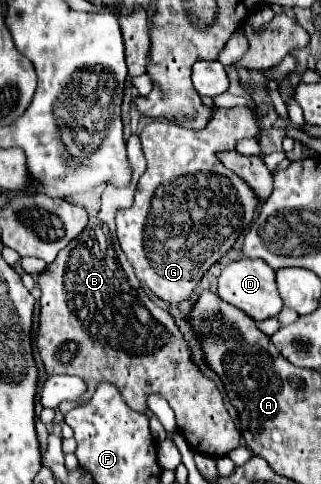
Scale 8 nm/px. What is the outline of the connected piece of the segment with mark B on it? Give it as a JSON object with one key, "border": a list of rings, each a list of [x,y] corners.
{"border":[[[137,135],[129,137],[127,153],[133,165],[131,185],[119,189],[107,185],[101,195],[101,211],[97,213],[97,217],[89,219],[89,225],[85,227],[83,235],[79,235],[75,243],[71,241],[63,251],[59,251],[57,259],[51,265],[47,265],[47,269],[37,279],[41,287],[41,315],[37,331],[39,355],[43,359],[47,375],[77,375],[85,379],[87,393],[83,395],[83,399],[79,399],[79,403],[89,401],[101,381],[113,383],[119,389],[123,401],[139,413],[145,413],[143,397],[147,393],[161,393],[173,407],[177,427],[185,435],[189,447],[209,457],[223,457],[231,449],[239,447],[241,433],[237,431],[231,415],[227,413],[225,403],[219,401],[221,393],[215,387],[215,383],[205,373],[201,373],[195,361],[191,359],[191,351],[185,343],[183,333],[175,325],[175,319],[147,297],[115,237],[115,211],[123,209],[123,205],[133,205],[135,185],[147,167],[145,155],[141,151],[141,141]]]}

